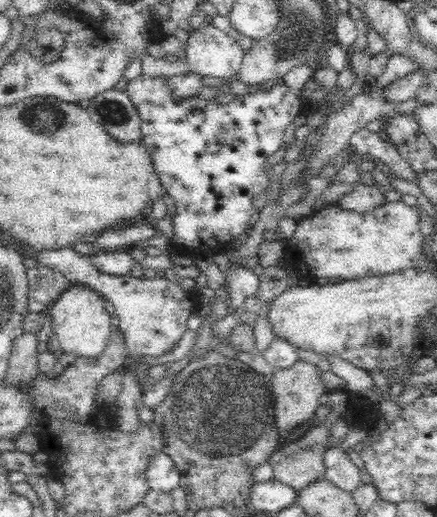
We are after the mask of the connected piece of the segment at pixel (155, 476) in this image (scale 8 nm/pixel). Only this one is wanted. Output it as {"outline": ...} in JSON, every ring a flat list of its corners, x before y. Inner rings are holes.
{"outline":[[164,451,148,460,148,468,145,473,150,489,158,492,170,492,180,486,181,475,177,470,170,455]]}

